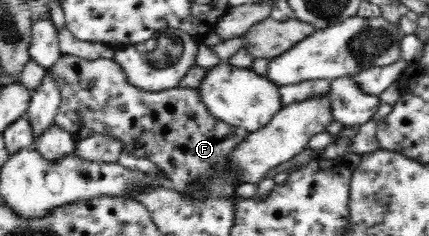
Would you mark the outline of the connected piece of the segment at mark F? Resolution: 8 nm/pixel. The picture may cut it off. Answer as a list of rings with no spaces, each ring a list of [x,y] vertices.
[[[63,54],[58,63],[48,70],[55,80],[61,103],[54,123],[59,129],[69,133],[75,143],[90,138],[95,134],[113,136],[121,142],[121,151],[129,152],[139,158],[158,160],[169,170],[170,184],[179,193],[189,191],[195,187],[195,179],[215,177],[227,165],[229,153],[241,143],[248,134],[244,128],[228,125],[211,116],[205,104],[199,100],[197,89],[177,88],[166,89],[162,92],[151,93],[137,90],[127,82],[125,72],[121,71],[114,59],[95,59],[87,61],[81,57]]]

